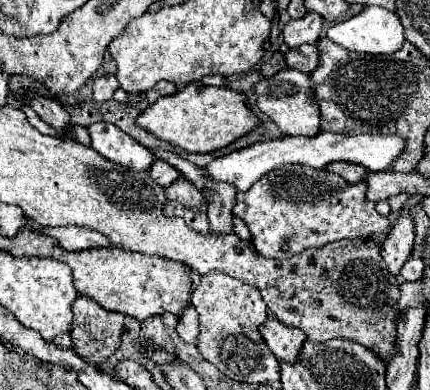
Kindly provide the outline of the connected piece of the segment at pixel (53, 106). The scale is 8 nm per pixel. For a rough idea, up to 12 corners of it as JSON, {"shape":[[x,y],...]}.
{"shape":[[40,98],[28,104],[56,130],[70,126],[70,116],[58,100]]}

